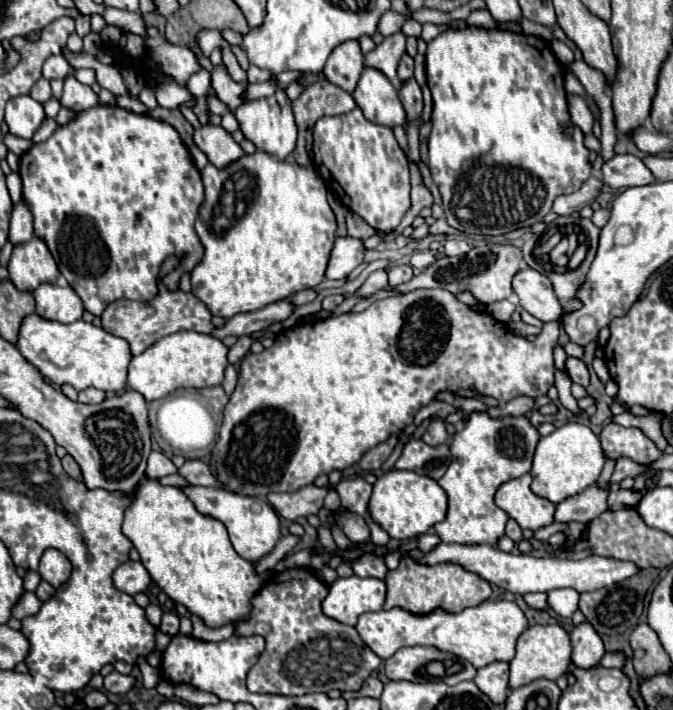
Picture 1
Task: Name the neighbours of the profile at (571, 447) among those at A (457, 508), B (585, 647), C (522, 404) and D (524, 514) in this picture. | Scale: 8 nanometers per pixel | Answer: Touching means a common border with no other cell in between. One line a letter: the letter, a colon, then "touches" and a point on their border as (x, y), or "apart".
A: touches (534, 453)
B: apart
C: apart
D: touches (538, 494)

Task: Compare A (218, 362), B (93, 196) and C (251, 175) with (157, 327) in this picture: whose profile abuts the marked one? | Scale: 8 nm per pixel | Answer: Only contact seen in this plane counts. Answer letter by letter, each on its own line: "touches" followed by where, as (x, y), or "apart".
A: touches (171, 334)
B: touches (129, 298)
C: touches (202, 302)

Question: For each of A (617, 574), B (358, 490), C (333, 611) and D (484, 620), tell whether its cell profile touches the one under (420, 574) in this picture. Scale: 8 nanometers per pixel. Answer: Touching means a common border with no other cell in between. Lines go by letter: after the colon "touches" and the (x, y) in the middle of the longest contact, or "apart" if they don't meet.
A: touches (450, 562)
B: apart
C: touches (385, 593)
D: touches (437, 608)

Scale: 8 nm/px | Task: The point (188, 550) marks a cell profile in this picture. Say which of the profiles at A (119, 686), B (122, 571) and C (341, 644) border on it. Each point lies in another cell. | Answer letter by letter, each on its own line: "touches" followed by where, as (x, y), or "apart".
A: apart
B: touches (146, 570)
C: touches (251, 605)

